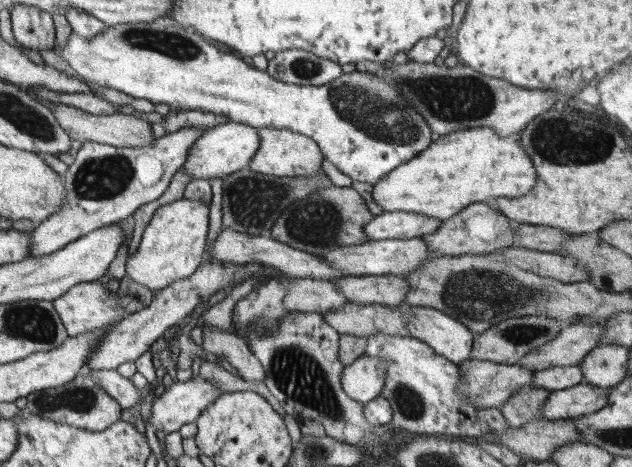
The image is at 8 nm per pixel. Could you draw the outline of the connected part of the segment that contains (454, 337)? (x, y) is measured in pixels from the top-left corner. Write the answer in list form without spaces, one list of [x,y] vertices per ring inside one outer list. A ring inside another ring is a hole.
[[[399,304],[391,306],[391,310],[407,314],[409,316],[407,332],[411,334],[411,338],[431,346],[439,356],[445,356],[453,364],[471,358],[475,334],[455,318],[449,318],[445,312],[439,312],[429,306]]]

